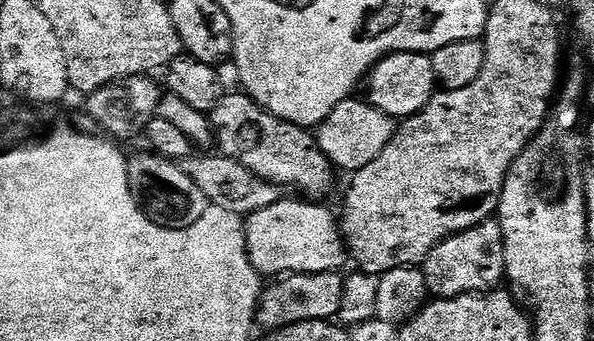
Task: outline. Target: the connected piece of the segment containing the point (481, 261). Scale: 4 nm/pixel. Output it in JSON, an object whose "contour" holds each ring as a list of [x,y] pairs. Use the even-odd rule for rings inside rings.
{"contour":[[[496,219],[484,220],[479,226],[471,226],[471,230],[463,230],[427,254],[423,265],[425,281],[429,287],[429,296],[450,300],[456,296],[471,296],[494,291],[500,280],[506,279],[505,247],[503,246],[503,230]]]}

